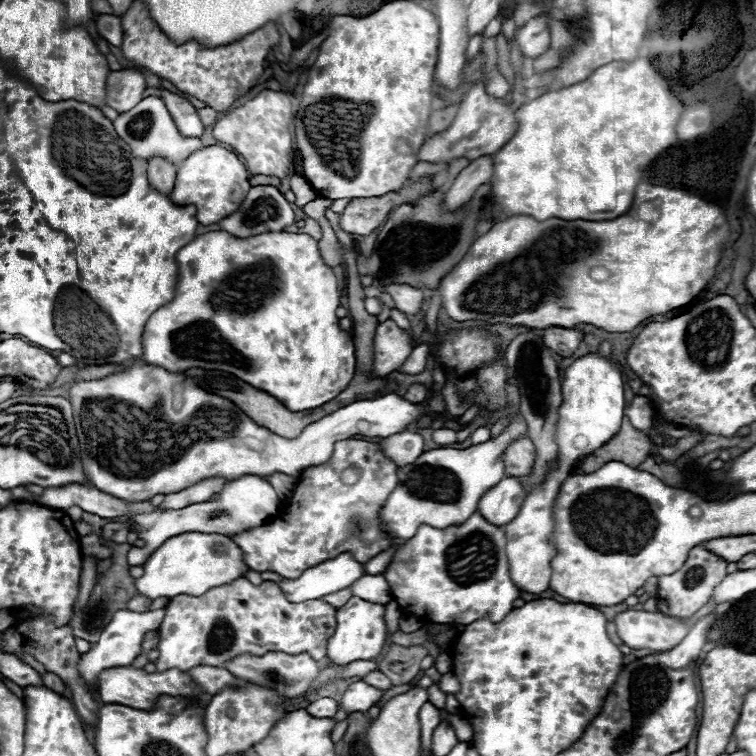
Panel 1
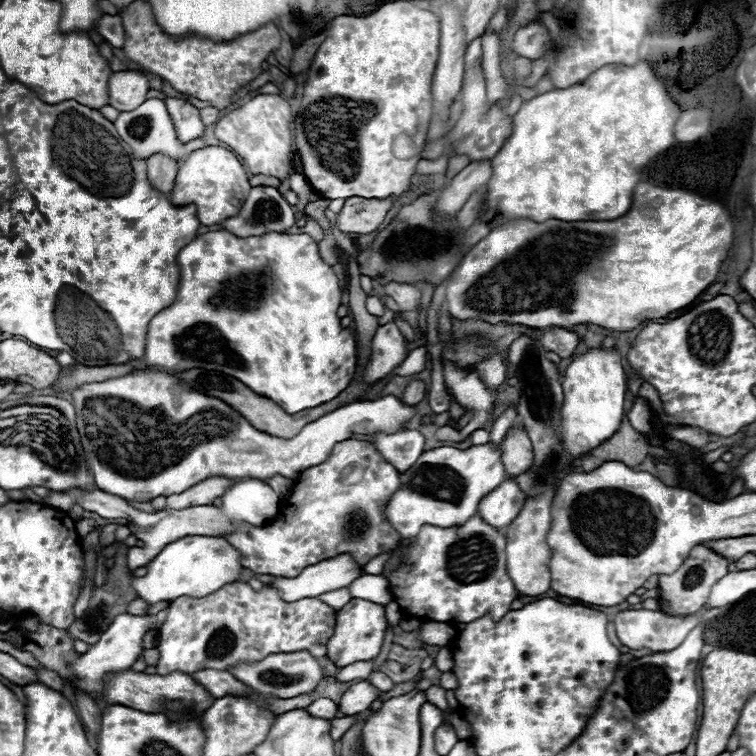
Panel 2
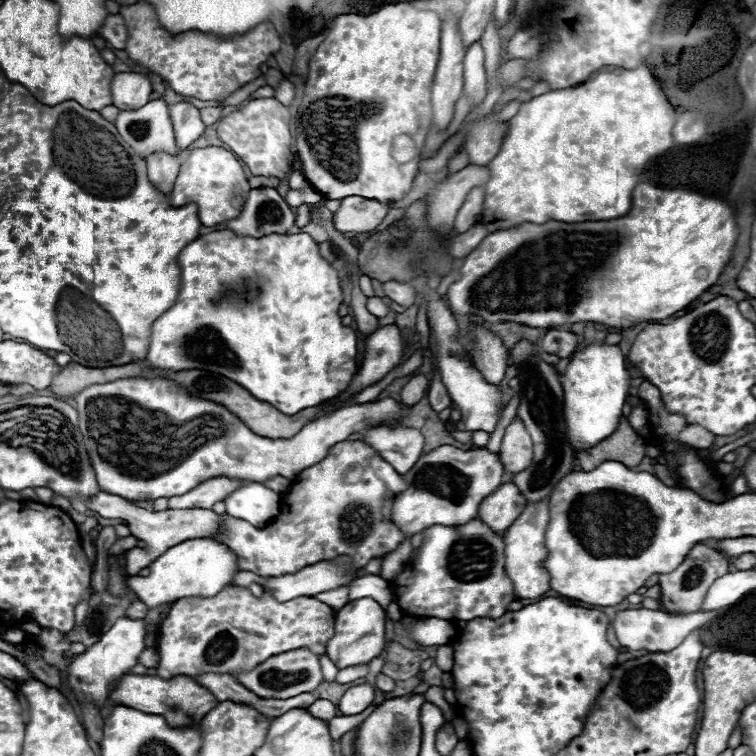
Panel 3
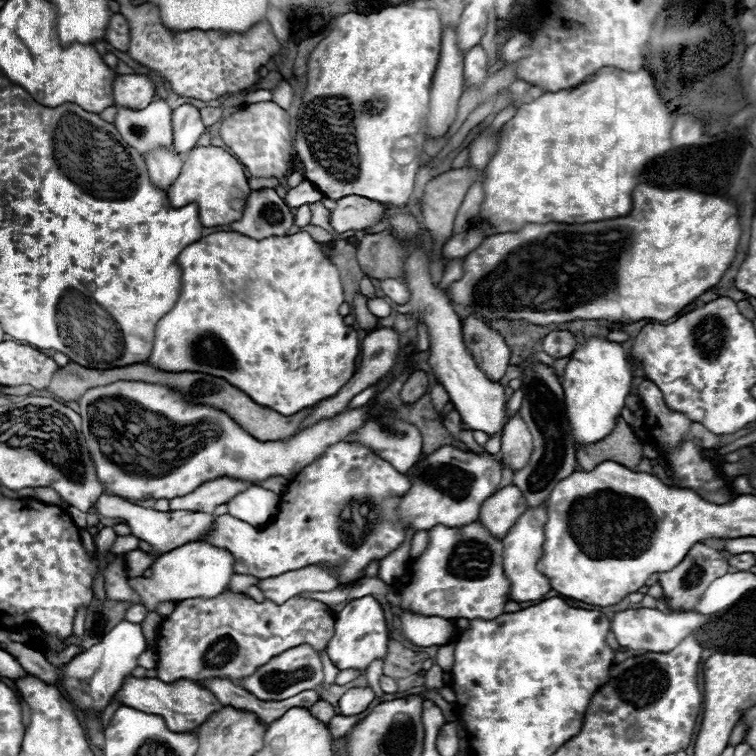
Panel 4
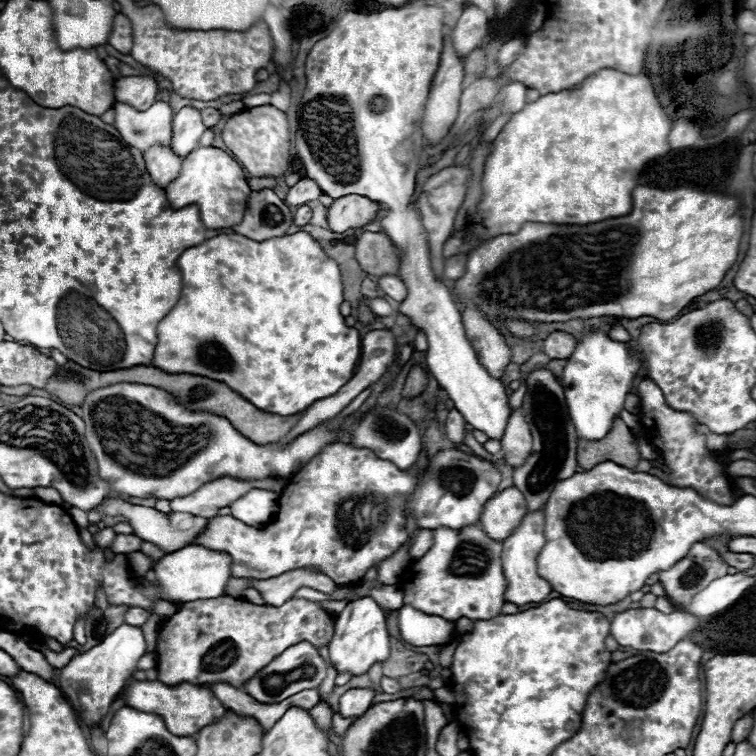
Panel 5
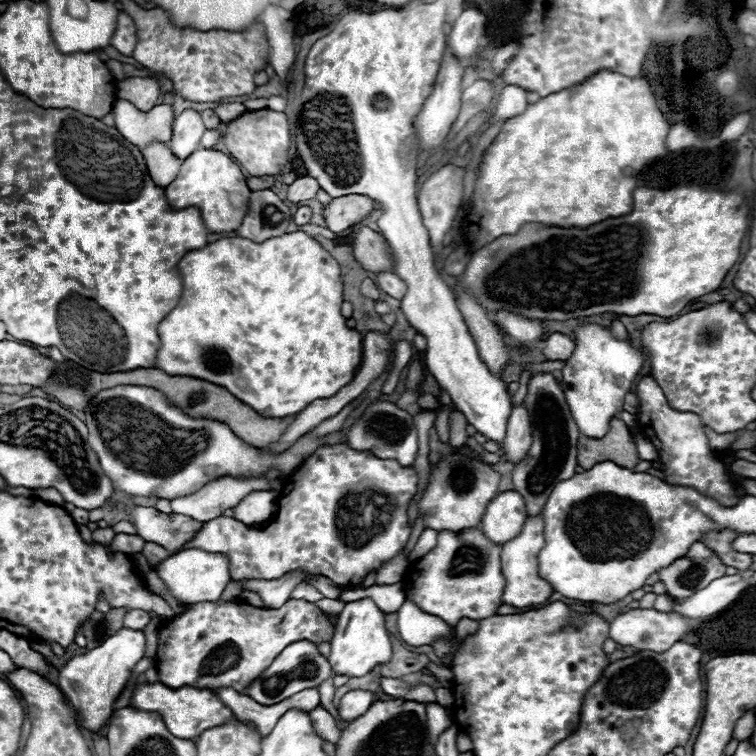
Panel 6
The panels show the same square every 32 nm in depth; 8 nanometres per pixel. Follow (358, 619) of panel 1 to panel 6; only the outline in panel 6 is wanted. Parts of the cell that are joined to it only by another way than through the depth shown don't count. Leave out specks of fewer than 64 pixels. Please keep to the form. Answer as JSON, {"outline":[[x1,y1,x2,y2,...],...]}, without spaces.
{"outline":[[362,598,348,602,344,610,338,614,336,630,330,640,330,656,328,662,336,674,348,674,352,678,368,674,374,666,386,664,392,656,390,634,384,626,384,612,374,604,372,598]]}

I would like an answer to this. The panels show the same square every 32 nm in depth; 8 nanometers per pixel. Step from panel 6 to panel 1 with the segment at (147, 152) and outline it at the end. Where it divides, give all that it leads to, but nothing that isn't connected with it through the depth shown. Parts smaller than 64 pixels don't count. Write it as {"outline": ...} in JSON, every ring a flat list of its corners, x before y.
{"outline":[[152,158,148,162,148,182,154,190,170,194,174,188,174,178,176,178,176,166,172,162,160,158]]}

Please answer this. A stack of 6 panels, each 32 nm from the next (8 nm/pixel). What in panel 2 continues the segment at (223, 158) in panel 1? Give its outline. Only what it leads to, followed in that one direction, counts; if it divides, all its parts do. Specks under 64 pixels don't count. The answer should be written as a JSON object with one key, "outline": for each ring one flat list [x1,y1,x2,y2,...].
{"outline":[[206,146,206,148,192,152,180,164,176,184,174,184,174,190,168,194,168,200,174,206,196,204,196,208,198,208,196,216,198,216,200,224,212,226,212,224,220,224,222,220,226,220,230,216,236,216,236,212,240,212,250,188,252,186,248,184,248,174,234,152,220,148,220,146]]}

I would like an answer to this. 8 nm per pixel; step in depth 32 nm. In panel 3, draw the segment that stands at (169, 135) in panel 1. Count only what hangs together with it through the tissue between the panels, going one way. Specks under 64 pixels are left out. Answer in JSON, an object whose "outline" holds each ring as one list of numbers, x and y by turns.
{"outline":[[150,100,148,104,144,104,138,110,128,110,128,112,120,112,116,118,116,128,120,132,120,136,124,138,126,144,130,144,134,148,134,152,140,158,150,156,152,152,168,152,172,156,182,156,192,148,204,148,206,140,196,140,190,148,180,150,174,142,174,128,172,128,172,120,170,120,170,112,168,112,168,104,164,100]]}

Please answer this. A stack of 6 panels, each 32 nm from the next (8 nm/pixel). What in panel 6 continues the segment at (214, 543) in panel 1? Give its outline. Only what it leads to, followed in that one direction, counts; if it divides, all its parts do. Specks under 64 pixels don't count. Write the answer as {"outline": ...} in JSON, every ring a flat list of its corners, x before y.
{"outline":[[188,548,180,550,166,560,162,560,158,566,154,566,160,580,166,584,170,594,176,600,182,602,206,602,206,600,218,600,230,582,230,560,224,554,218,552,206,552,200,548]]}

